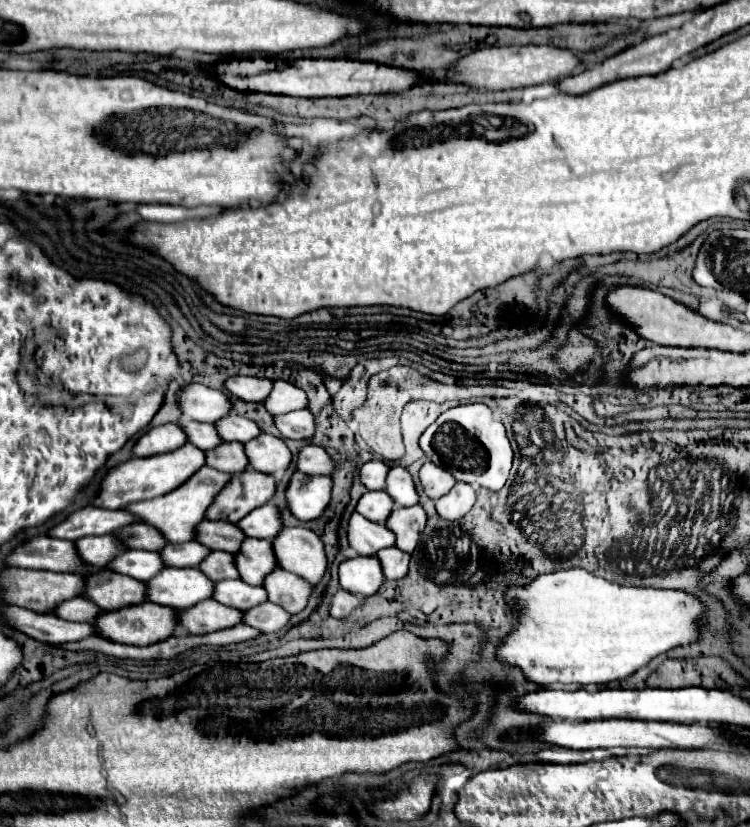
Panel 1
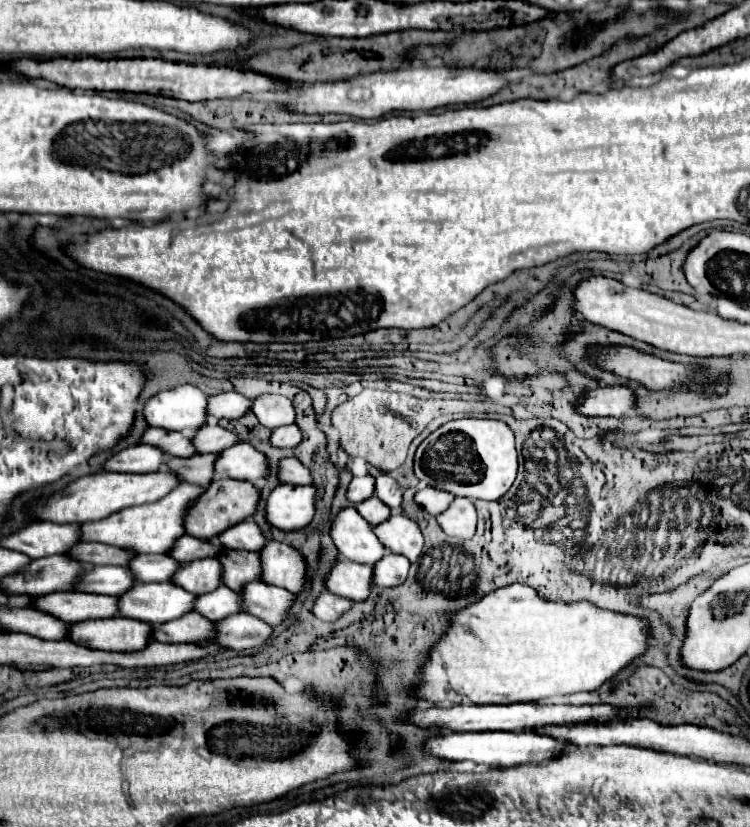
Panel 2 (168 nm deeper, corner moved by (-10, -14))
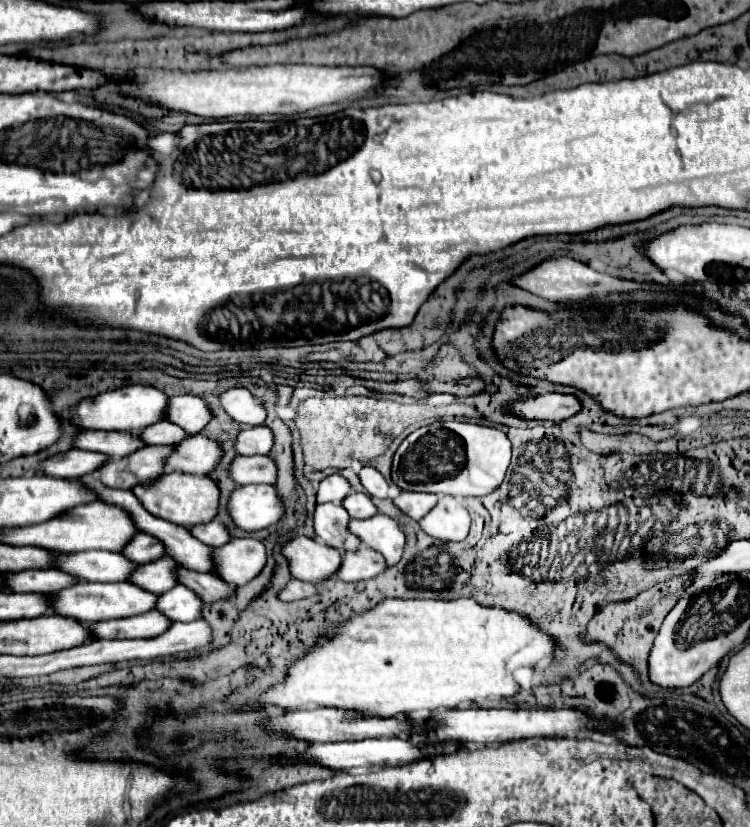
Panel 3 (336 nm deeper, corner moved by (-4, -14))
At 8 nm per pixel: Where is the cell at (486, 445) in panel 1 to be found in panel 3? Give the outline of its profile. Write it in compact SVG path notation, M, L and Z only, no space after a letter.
M437 421L409 433L393 455L391 479L403 491L425 491L437 495L489 495L495 491L511 461L511 441L501 429L461 423Z

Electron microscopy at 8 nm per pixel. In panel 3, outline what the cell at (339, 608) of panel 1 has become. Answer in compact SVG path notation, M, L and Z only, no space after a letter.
M291 579L281 591L279 591L279 599L281 601L297 601L297 599L305 599L307 595L311 595L315 591L313 583L309 581L299 581L299 579Z

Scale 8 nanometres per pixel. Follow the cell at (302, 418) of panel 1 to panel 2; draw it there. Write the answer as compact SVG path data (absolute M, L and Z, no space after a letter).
M295 423L277 427L273 429L273 435L271 435L271 443L275 447L297 447L301 441L303 441L303 431Z

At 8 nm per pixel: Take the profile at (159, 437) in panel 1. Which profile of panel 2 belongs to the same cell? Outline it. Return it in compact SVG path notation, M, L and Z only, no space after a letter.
M137 445L113 455L105 463L105 469L117 473L149 473L161 469L163 465L167 465L167 455L159 447Z

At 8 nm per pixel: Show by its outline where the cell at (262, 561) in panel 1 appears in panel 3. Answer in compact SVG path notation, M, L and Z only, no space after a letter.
M87 473L87 475L79 477L79 483L83 483L85 487L89 487L91 491L95 491L97 497L99 497L103 503L115 505L115 507L123 509L123 511L131 517L133 525L135 525L141 533L147 533L147 535L159 539L159 541L163 543L163 547L165 547L165 555L167 555L167 557L173 557L179 565L191 567L193 571L203 571L203 573L211 573L211 571L213 571L213 563L211 563L211 547L207 547L205 543L199 543L195 537L187 535L187 529L185 529L185 527L175 525L175 523L169 523L169 521L159 519L159 517L151 515L149 511L145 511L145 507L135 499L135 495L133 495L131 491L119 491L119 489L105 487L105 485L99 481L99 477L93 475L93 473Z

